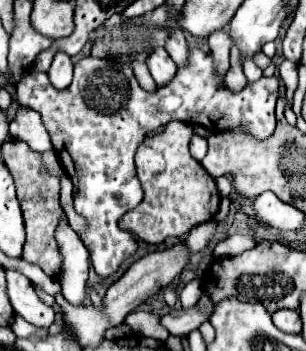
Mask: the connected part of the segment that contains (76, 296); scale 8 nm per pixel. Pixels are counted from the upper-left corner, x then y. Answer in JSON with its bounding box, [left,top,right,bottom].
[56,219,90,303]

